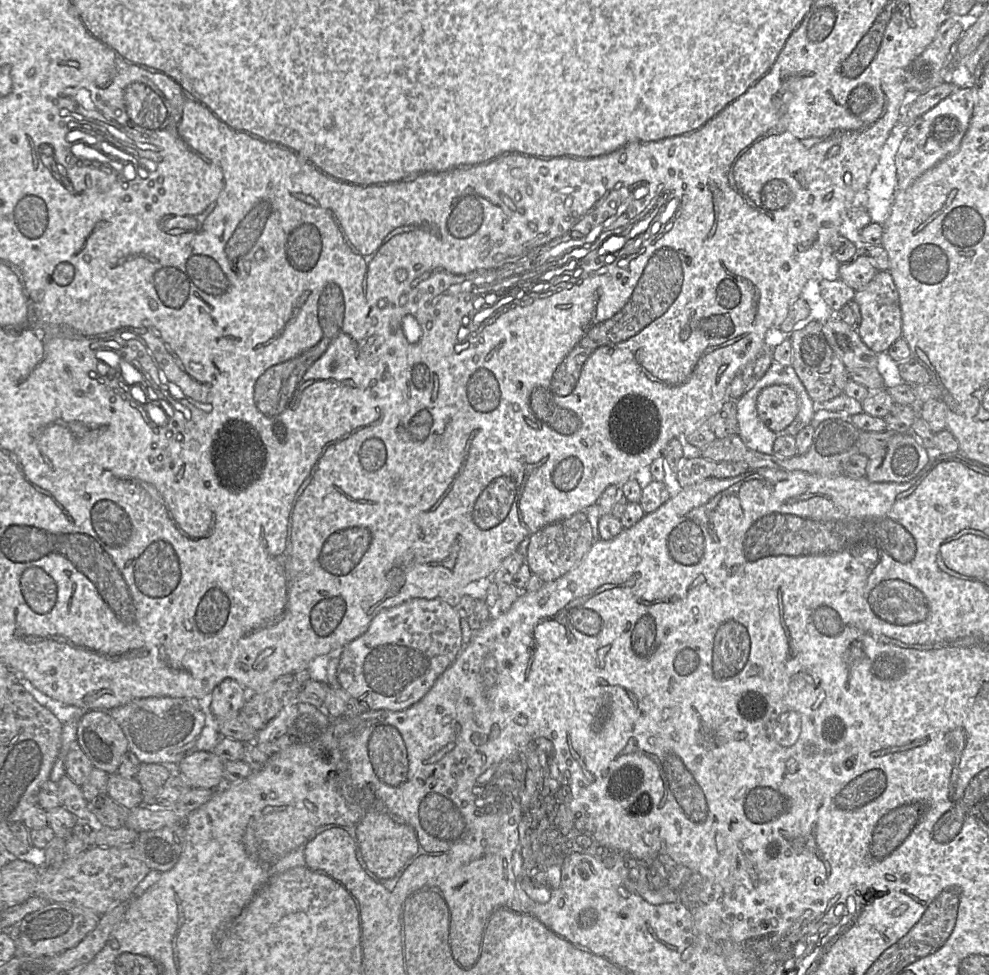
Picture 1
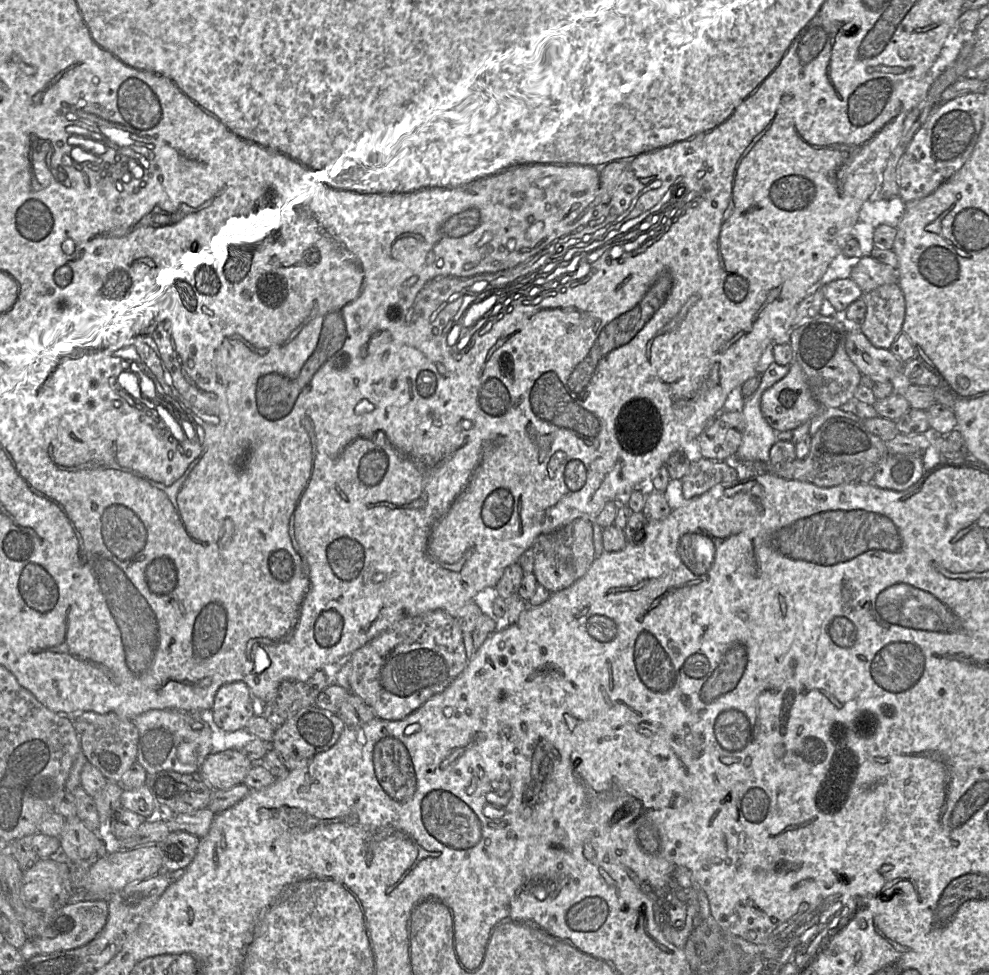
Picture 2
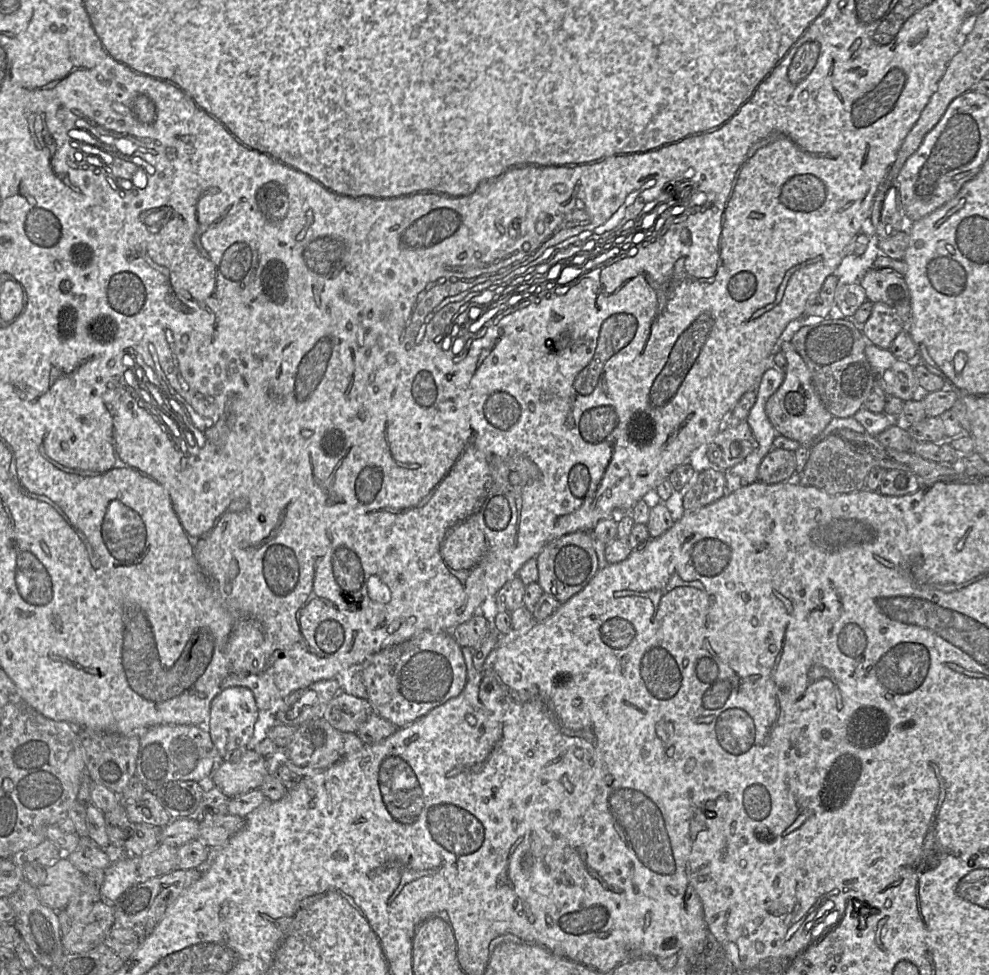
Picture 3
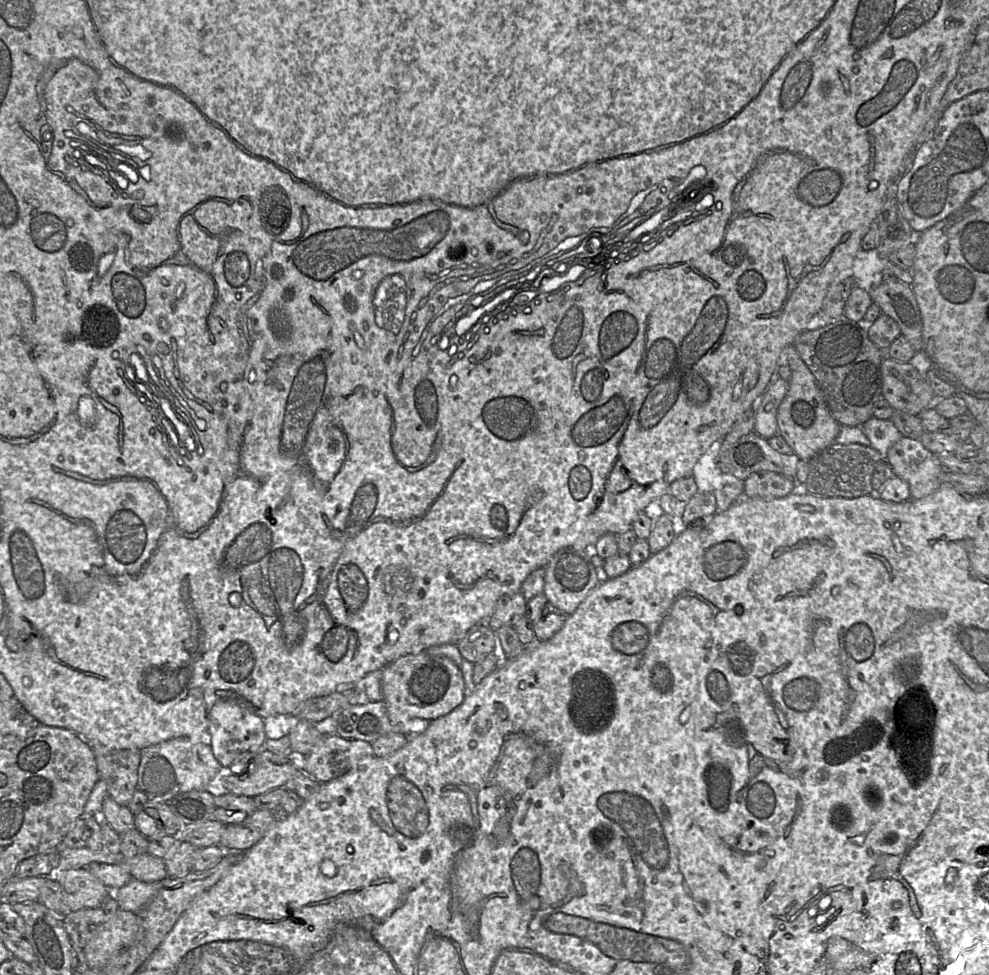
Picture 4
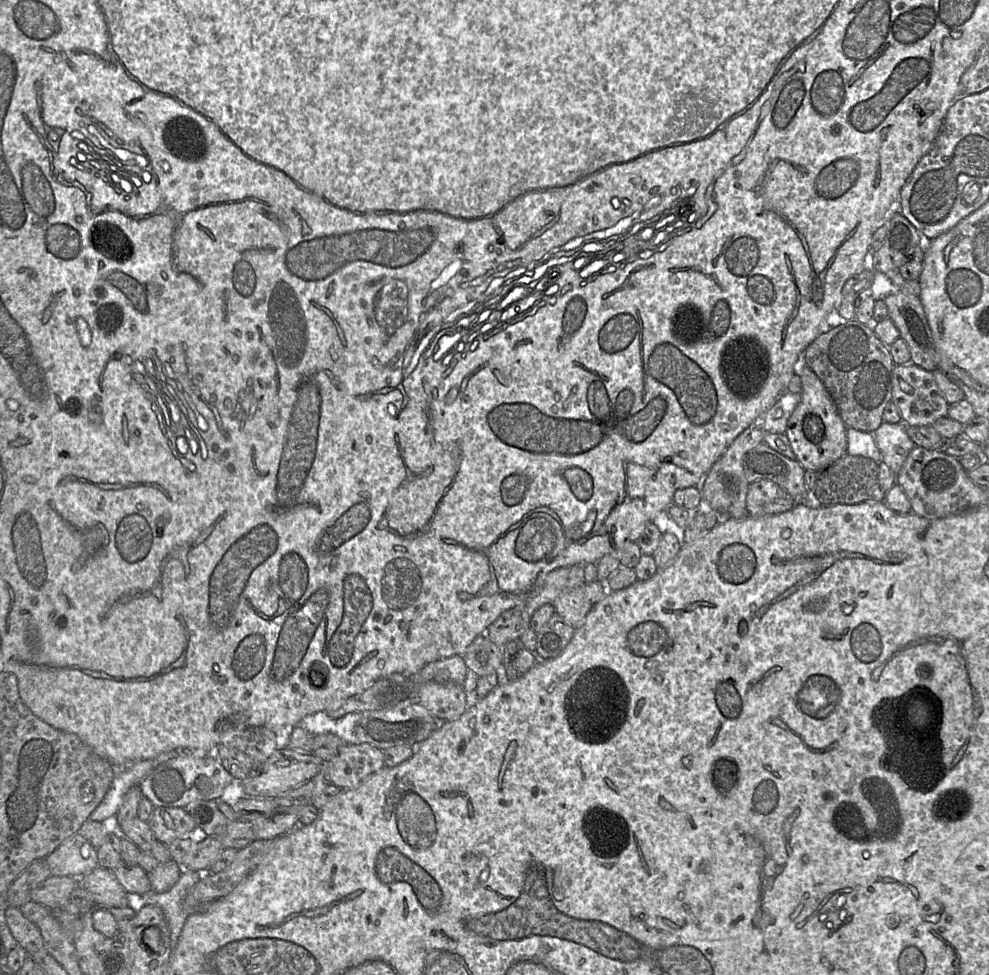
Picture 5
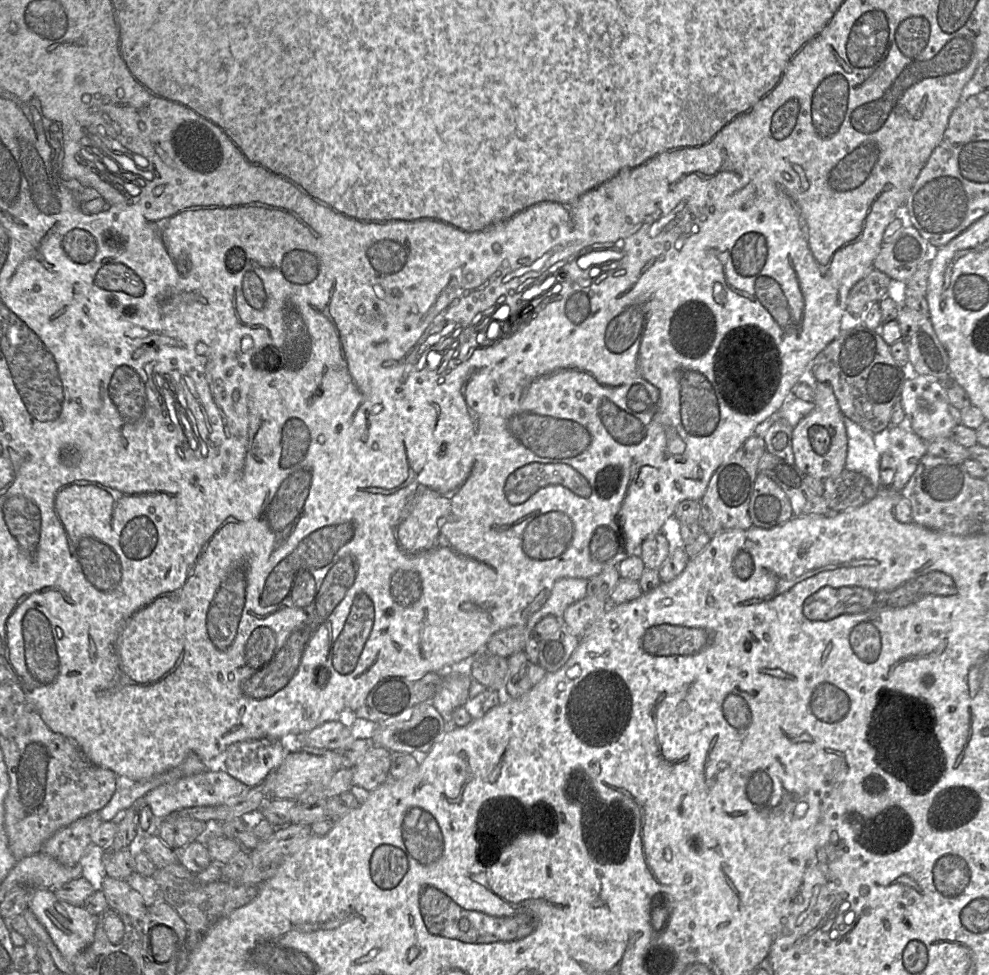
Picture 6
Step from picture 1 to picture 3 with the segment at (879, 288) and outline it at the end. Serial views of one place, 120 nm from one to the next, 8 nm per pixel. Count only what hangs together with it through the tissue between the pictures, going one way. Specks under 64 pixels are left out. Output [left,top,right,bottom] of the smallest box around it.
[859,302,904,349]

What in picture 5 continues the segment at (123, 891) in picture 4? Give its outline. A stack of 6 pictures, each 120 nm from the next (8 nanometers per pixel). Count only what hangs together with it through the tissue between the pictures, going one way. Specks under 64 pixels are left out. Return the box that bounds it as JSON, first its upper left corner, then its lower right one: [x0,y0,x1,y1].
[141,871,203,951]

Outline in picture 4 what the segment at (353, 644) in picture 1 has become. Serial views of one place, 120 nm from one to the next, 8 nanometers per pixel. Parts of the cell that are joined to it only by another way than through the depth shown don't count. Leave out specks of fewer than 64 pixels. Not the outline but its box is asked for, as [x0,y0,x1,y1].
[381,651,467,725]

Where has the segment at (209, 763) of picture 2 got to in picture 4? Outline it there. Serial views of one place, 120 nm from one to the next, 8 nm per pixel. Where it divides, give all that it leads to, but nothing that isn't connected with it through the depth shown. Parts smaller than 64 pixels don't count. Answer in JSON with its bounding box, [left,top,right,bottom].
[225,743,299,797]

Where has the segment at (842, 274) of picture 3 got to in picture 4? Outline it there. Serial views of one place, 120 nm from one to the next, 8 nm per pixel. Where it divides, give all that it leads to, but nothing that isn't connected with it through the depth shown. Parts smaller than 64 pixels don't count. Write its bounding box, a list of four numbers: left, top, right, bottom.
[852,249,888,291]

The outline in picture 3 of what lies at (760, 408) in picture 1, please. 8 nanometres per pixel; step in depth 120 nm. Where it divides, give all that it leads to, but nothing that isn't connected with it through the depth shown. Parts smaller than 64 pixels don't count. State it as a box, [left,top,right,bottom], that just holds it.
[765,341,833,446]

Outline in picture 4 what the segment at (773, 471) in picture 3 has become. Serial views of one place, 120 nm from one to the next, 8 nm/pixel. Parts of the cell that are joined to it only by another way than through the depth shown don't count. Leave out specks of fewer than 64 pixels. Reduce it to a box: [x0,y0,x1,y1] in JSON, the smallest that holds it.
[744,471,795,500]

